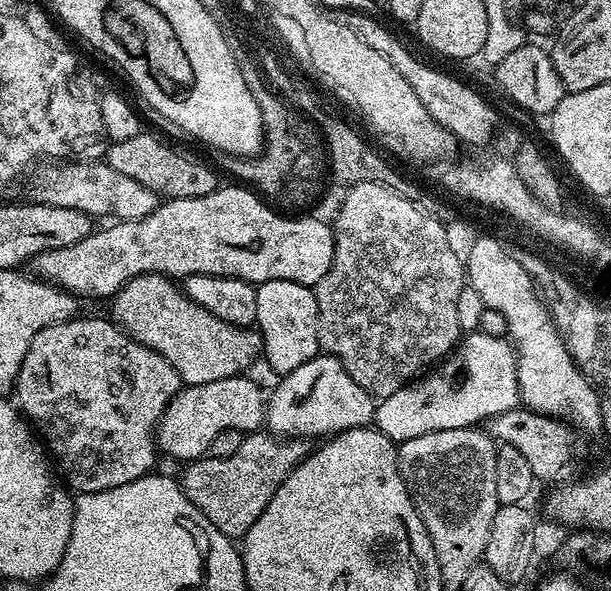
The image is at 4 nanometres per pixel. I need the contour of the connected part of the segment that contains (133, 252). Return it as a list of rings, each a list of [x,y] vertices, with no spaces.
[[[218,190],[198,200],[162,199],[147,218],[113,222],[110,228],[98,227],[87,238],[71,246],[39,254],[31,262],[32,275],[38,280],[46,280],[48,284],[56,284],[65,292],[72,292],[78,298],[112,298],[122,286],[131,282],[131,278],[152,272],[170,278],[222,276],[245,280],[254,286],[272,280],[316,286],[333,265],[335,238],[332,227],[313,216],[280,216],[264,204],[266,201],[256,191],[245,191],[249,192]]]

